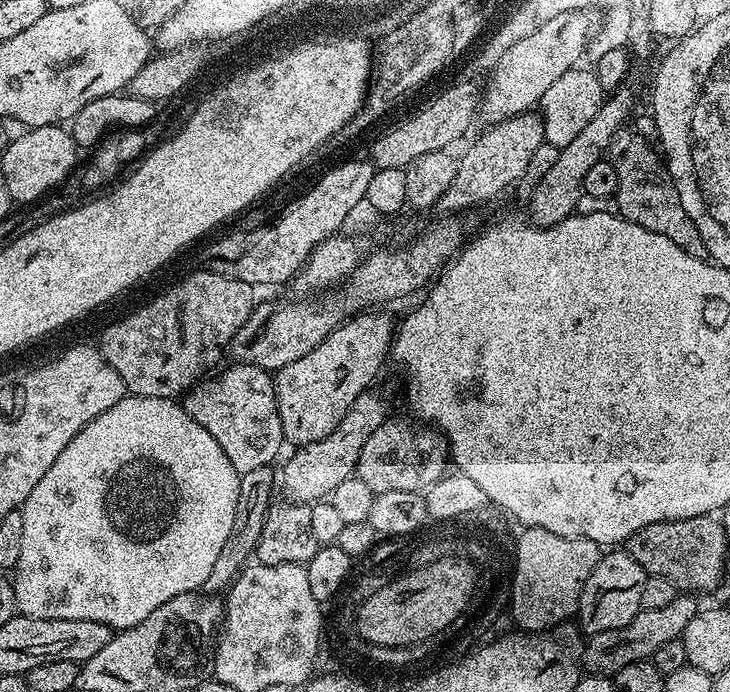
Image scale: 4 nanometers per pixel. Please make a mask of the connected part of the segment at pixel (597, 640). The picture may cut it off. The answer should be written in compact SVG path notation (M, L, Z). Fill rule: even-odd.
M677 594L674 602L662 610L643 609L626 626L618 630L602 630L596 636L588 636L584 645L584 663L592 674L615 674L621 672L630 662L652 660L655 652L671 640L679 640L686 630L686 622L698 611L697 597L692 594Z

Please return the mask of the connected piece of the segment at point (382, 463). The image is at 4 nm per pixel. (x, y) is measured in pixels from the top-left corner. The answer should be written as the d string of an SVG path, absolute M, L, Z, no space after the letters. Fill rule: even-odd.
M412 418L407 419L385 420L382 426L378 426L378 430L374 430L374 434L370 434L366 446L362 446L362 454L358 454L354 476L366 482L374 493L390 490L407 492L426 490L445 475L449 467L448 441L443 435L427 423L417 422Z

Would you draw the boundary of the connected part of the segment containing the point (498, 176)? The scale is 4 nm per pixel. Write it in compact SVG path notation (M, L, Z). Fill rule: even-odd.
M529 110L501 120L499 124L485 127L485 132L465 150L457 162L457 173L453 182L446 187L438 203L444 214L460 214L463 208L472 208L475 204L484 204L504 192L512 183L523 181L526 166L534 153L546 141L544 139L544 121L535 111Z

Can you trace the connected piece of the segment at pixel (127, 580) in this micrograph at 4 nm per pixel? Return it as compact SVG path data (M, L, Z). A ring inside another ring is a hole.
M126 394L114 402L106 414L98 414L98 418L87 424L73 438L70 446L58 454L54 466L42 474L38 486L30 490L30 498L26 498L22 505L22 555L18 557L12 580L17 609L23 615L34 618L86 618L86 622L102 622L107 628L119 630L138 626L142 618L154 614L158 606L170 602L170 598L178 594L203 589L206 577L210 570L214 570L214 562L233 529L240 478L241 474L236 472L213 435L199 425L175 399Z

